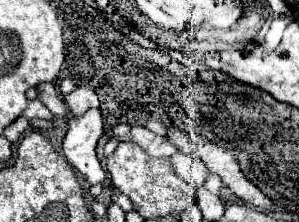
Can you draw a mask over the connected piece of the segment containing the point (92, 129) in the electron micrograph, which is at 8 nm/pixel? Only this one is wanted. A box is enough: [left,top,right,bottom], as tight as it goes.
[63,109,107,183]

